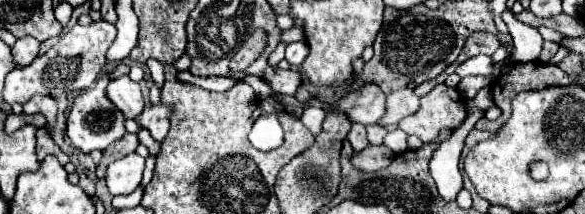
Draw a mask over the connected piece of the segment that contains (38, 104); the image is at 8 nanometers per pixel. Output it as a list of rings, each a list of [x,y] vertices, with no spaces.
[[[35,94],[29,102],[23,104],[23,112],[25,112],[25,114],[33,114],[33,112],[41,112],[41,114],[45,114],[45,116],[47,116],[47,126],[51,128],[53,122],[55,122],[57,106],[55,106],[55,100],[53,100],[53,98]]]

